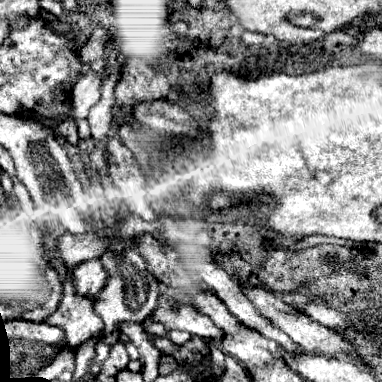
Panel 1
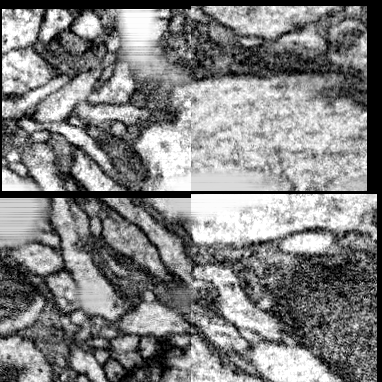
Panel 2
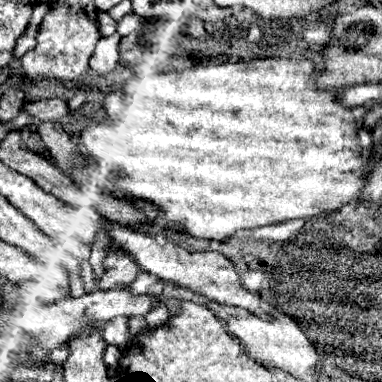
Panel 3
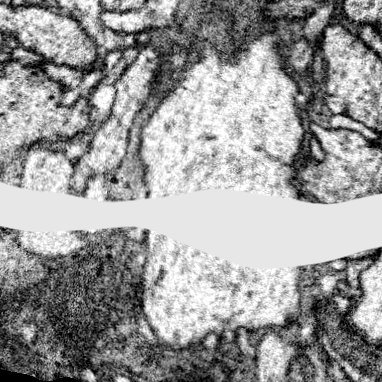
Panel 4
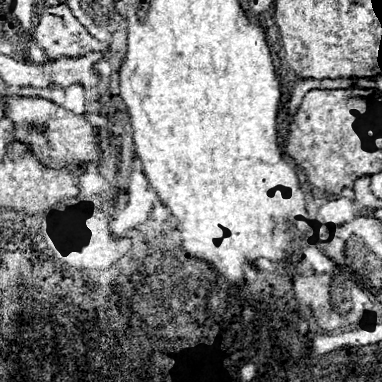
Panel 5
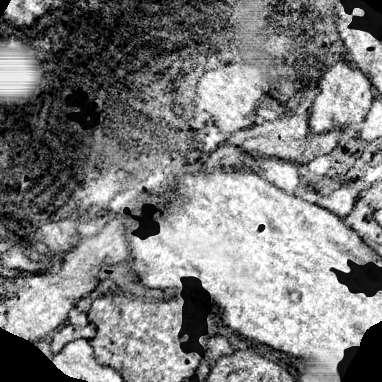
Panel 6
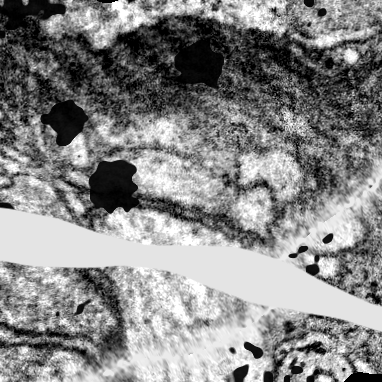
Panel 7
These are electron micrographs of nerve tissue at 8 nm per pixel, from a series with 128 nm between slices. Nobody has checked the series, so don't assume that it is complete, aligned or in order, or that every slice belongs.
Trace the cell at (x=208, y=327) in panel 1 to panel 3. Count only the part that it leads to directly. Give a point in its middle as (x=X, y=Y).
(x=55, y=324)

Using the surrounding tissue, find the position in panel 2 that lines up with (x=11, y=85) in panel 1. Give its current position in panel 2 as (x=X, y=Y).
(x=21, y=91)

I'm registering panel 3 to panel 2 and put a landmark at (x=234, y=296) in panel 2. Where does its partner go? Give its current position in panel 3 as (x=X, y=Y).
(x=243, y=285)

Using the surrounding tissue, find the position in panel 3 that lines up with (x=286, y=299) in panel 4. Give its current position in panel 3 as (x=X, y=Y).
(x=259, y=74)

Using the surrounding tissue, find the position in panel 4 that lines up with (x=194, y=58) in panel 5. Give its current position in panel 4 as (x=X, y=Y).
(x=236, y=52)

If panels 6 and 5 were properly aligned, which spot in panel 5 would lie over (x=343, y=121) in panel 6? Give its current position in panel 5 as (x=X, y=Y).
(x=43, y=113)

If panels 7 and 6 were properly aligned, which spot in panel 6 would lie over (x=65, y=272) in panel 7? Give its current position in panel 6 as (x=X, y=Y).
(x=161, y=315)

